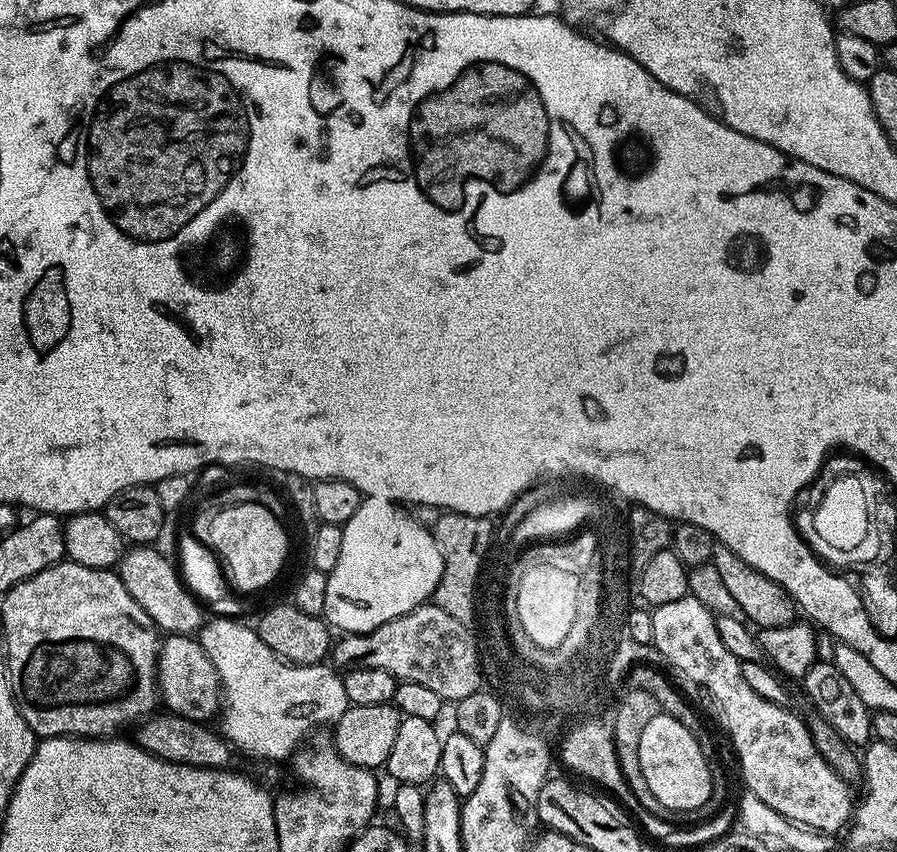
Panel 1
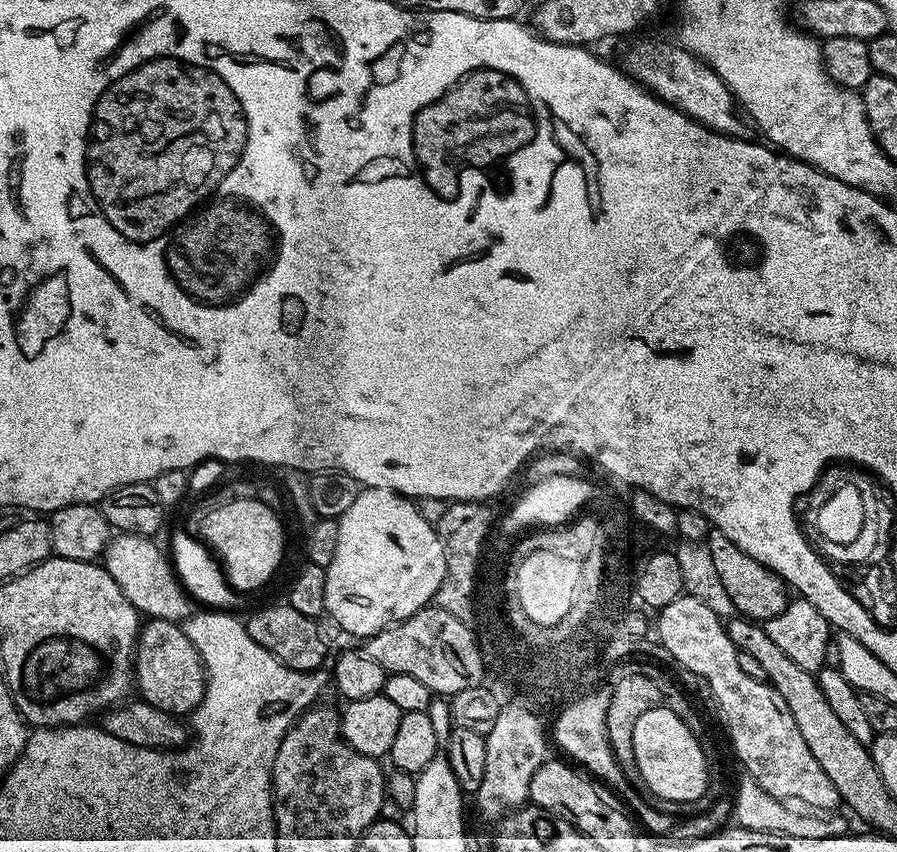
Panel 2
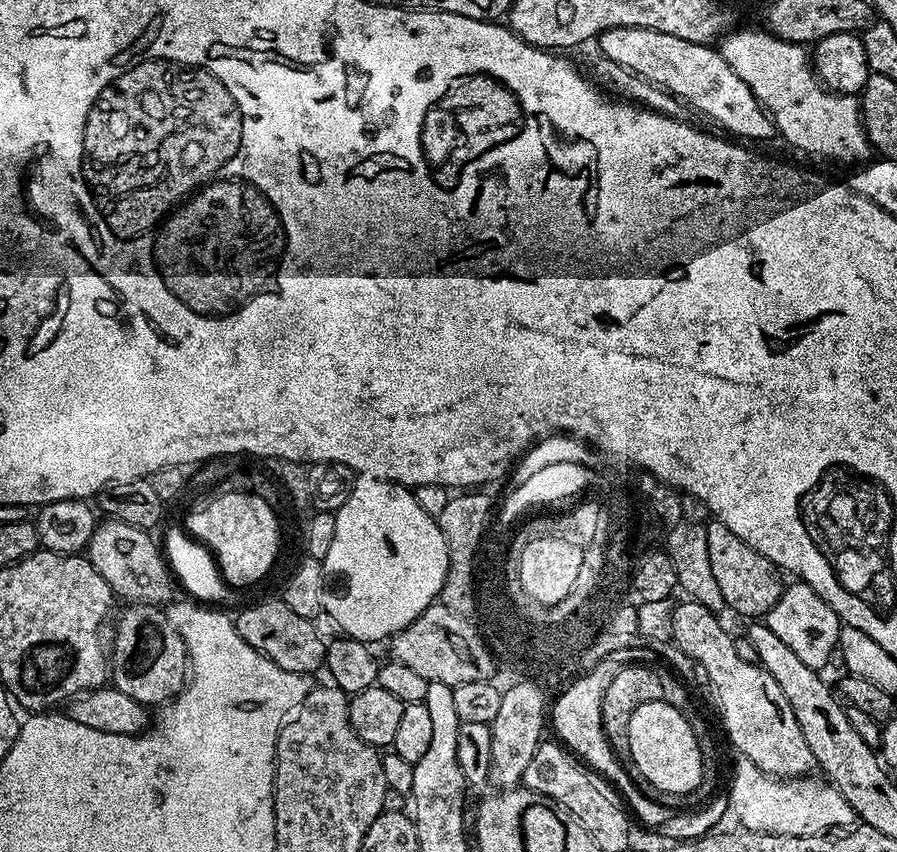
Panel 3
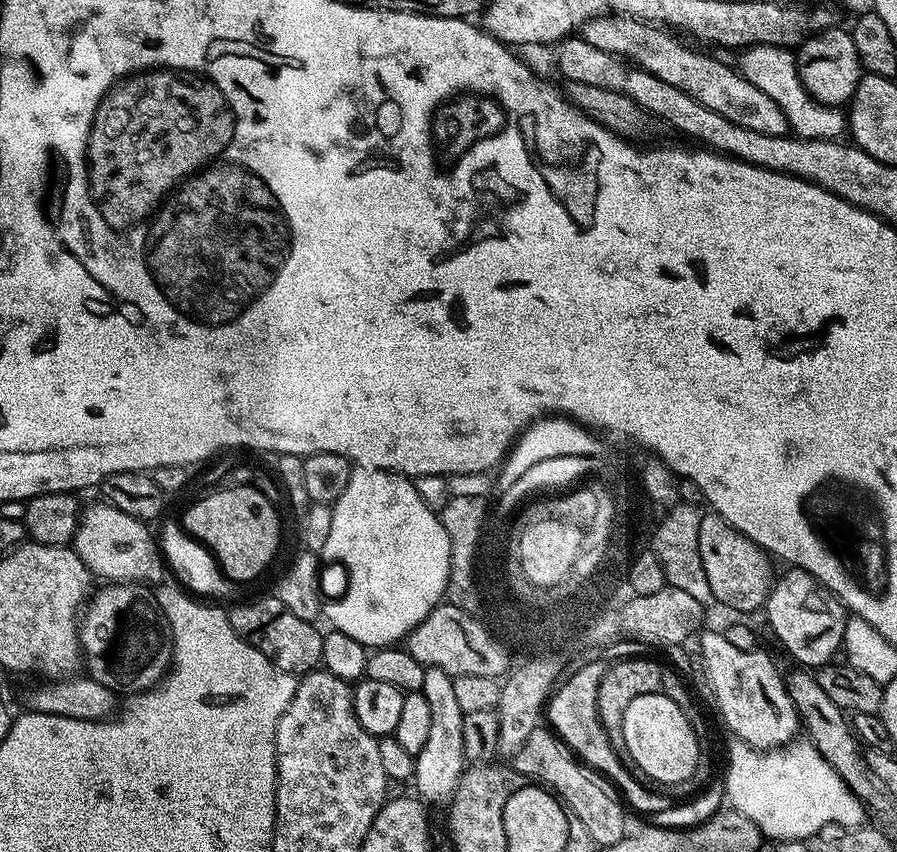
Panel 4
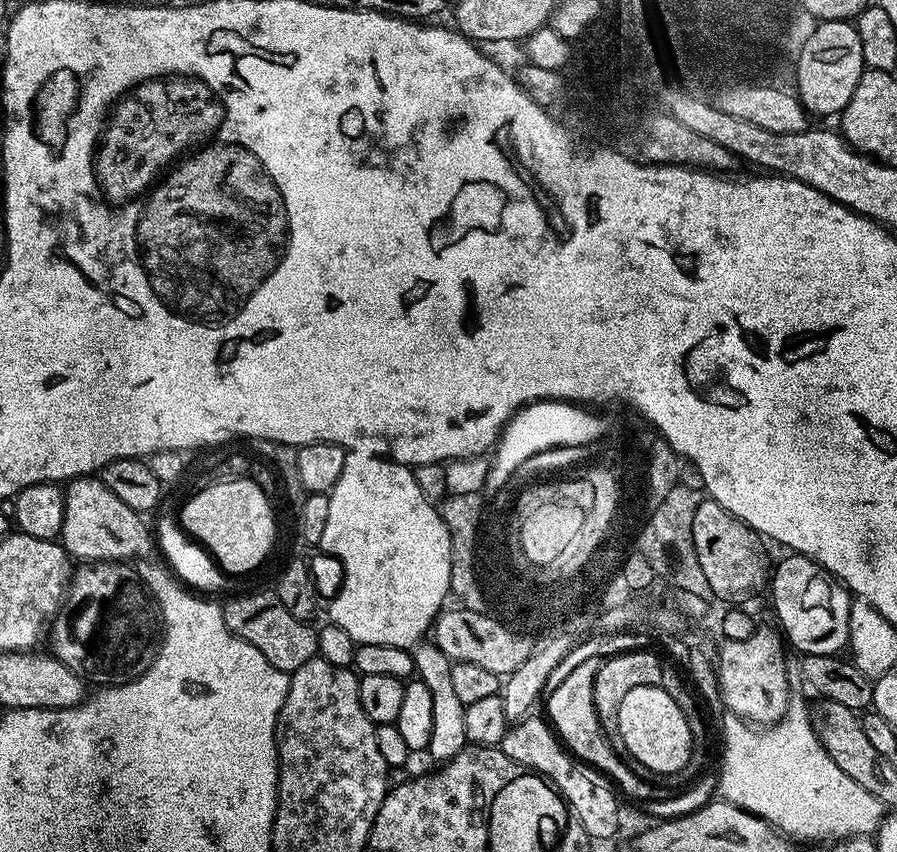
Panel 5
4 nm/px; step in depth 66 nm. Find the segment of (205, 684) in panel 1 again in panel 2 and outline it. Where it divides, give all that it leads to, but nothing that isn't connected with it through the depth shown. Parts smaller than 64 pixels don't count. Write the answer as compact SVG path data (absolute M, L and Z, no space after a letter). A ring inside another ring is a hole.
M149 619L136 638L134 688L145 702L174 716L187 717L204 697L206 673L198 650L174 620Z

